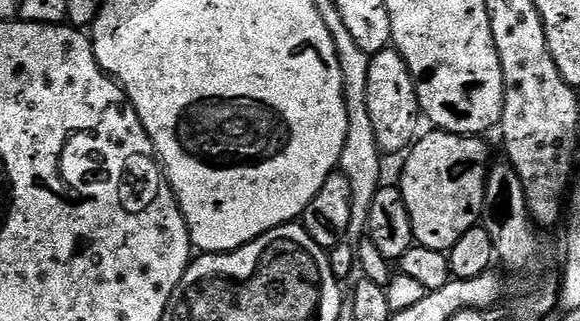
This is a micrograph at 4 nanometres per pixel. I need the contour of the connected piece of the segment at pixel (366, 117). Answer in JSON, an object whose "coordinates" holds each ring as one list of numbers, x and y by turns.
{"coordinates":[[339,19,327,20,326,26,336,43,336,53,340,59,344,85,346,87,346,106,348,107,348,139,344,141,340,172,352,186,352,223,350,233,365,234,368,217,372,211,372,201,376,199,376,191,382,188,382,148,376,143,376,127,372,127,372,111,368,107,368,71,371,54,362,50,360,43,352,37,352,31]]}

